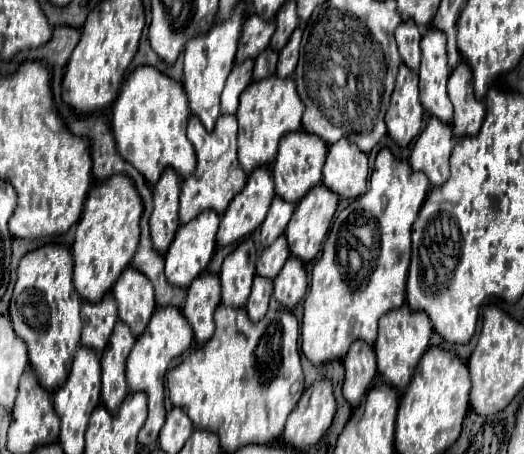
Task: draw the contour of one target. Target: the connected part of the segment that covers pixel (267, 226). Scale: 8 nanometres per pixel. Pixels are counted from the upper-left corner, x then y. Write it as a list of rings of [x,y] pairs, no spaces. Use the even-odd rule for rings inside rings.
[[[282,198],[272,200],[268,216],[260,226],[260,230],[262,230],[262,246],[270,246],[278,236],[284,234],[288,222],[290,222],[290,216],[294,212],[294,206],[296,204],[284,202]]]

